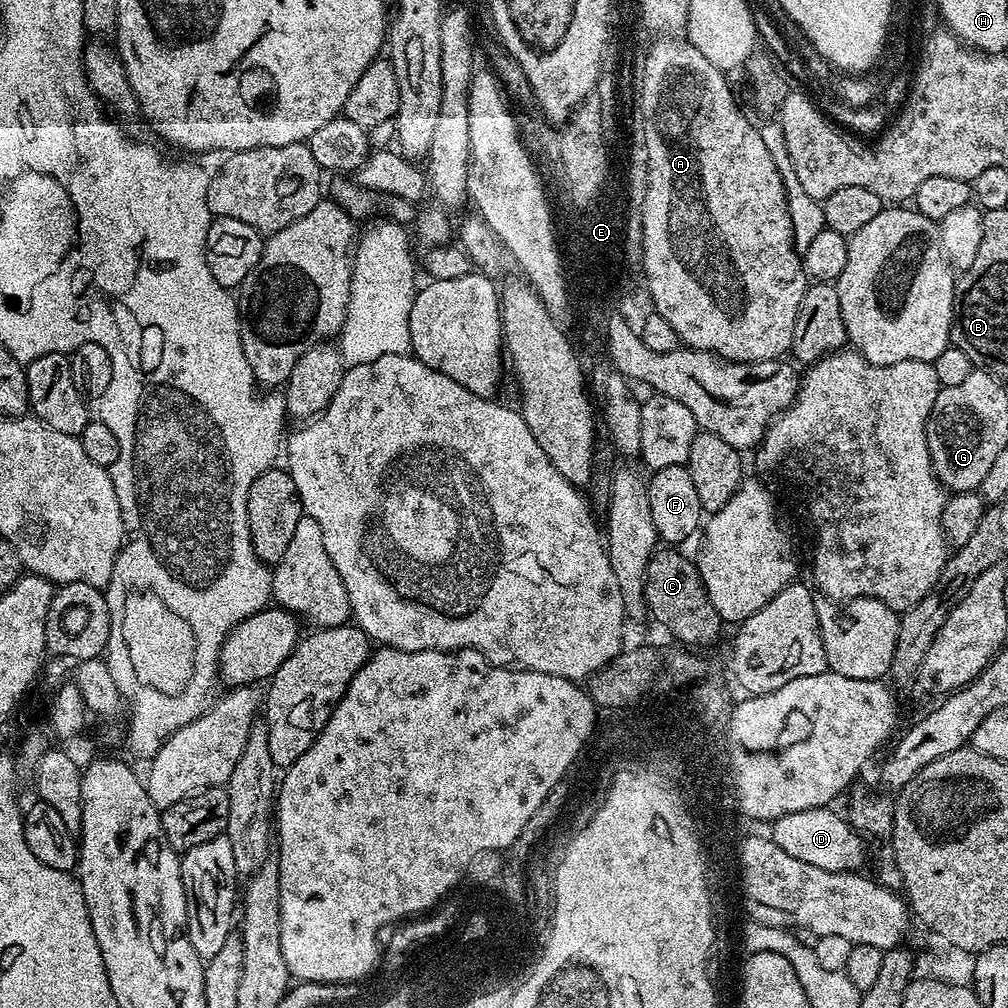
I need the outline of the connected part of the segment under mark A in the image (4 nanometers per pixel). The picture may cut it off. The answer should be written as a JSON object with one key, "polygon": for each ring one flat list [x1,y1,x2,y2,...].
{"polygon":[[687,39,679,43,659,44,648,60,644,80,644,116,647,117,648,150,651,152,651,183,647,201,644,204,645,244,647,244,647,270,651,276,652,292,657,298,660,310,671,320,672,331,679,336,679,343,689,349,711,352,722,361,736,361,744,364,780,360,792,347,796,319,810,283,804,272,801,253,792,235,792,219,788,213,788,199,784,193,784,183,762,142,760,131,740,113,736,96,728,85,729,77,718,70,704,55,689,44]]}

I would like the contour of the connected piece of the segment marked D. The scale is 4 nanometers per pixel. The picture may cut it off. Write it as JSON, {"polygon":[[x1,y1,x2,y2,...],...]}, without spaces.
{"polygon":[[831,807,798,810,798,814,786,814,771,825,770,838,790,858,798,858,798,862,810,862,810,866,818,866,818,870,831,872,859,873,864,864,864,847,866,841,852,829,843,815,831,812]]}

